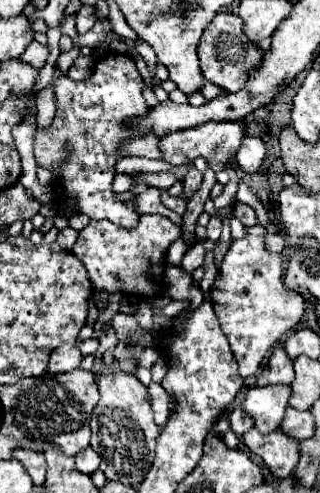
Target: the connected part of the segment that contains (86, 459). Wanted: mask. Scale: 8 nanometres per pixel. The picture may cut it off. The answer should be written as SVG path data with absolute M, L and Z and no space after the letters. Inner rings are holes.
M87 447L87 449L83 449L83 451L79 451L79 453L75 455L75 465L77 465L77 469L79 469L81 473L91 475L93 471L99 469L99 455L97 455L91 447Z

